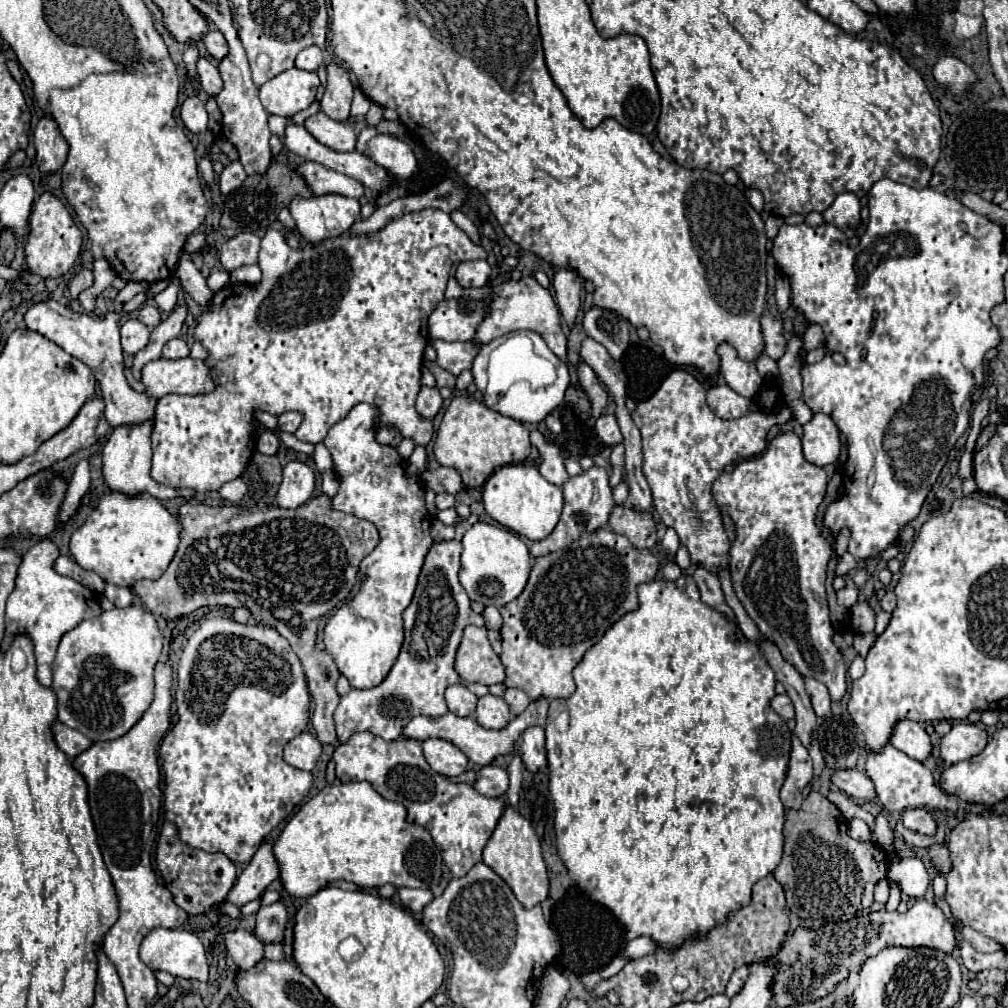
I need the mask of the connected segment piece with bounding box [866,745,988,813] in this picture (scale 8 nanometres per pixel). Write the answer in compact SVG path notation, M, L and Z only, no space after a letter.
M888 745L882 747L880 753L874 753L874 751L868 753L868 757L866 757L866 775L872 779L874 789L876 789L876 795L878 795L878 799L882 801L884 809L890 811L890 813L900 813L900 811L904 811L904 809L908 809L908 807L924 807L924 805L930 807L930 809L932 809L932 807L938 807L938 809L950 809L950 811L956 811L956 813L968 813L968 811L972 811L972 813L982 813L984 809L988 809L988 807L984 807L984 805L960 803L954 795L942 793L928 767L924 767L920 761L916 761L916 759L904 755L902 751L896 751L894 747L888 747Z

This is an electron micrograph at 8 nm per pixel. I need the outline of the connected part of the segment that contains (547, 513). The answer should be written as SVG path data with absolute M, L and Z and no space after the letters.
M524 463L504 465L484 483L482 503L486 513L500 525L516 531L530 541L540 541L548 537L558 523L562 513L562 489L548 483L536 467Z

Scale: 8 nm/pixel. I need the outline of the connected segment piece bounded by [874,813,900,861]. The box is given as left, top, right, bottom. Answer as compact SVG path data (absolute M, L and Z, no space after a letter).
M878 813L876 817L874 817L874 835L876 835L876 839L878 839L878 843L888 851L888 855L894 859L894 861L900 861L900 857L898 857L898 853L894 851L894 839L896 839L896 835L894 835L894 829L892 829L892 825L890 825L890 821L888 821L888 817L884 815L884 813Z

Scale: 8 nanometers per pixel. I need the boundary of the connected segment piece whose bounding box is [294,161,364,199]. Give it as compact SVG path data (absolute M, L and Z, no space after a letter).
M302 161L294 167L306 181L306 185L312 189L312 195L344 195L360 199L364 193L364 185L344 173L332 171L320 163L314 161Z

